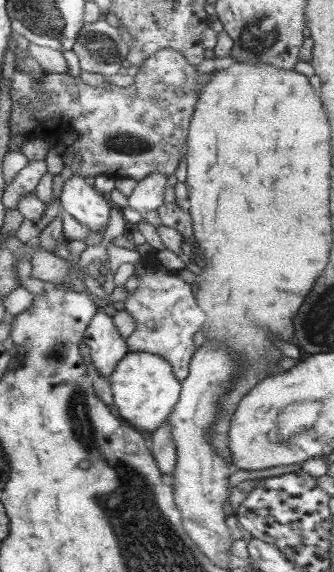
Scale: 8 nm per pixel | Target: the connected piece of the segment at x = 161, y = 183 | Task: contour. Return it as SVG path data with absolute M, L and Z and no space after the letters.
M153 172L143 180L136 181L132 193L127 197L128 206L136 210L141 221L150 224L156 222L153 219L155 210L163 204L163 192L165 192L166 176L161 172Z

